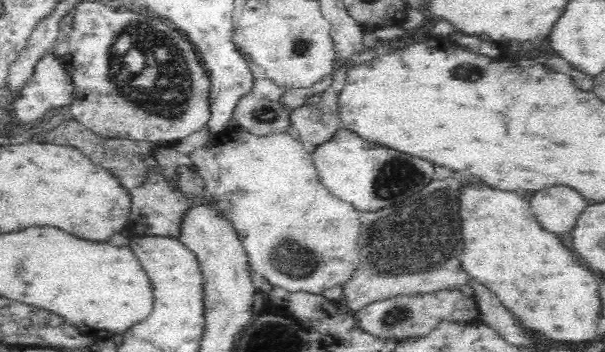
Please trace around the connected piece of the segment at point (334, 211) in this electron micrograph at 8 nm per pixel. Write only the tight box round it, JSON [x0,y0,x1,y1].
[190,127,361,294]

